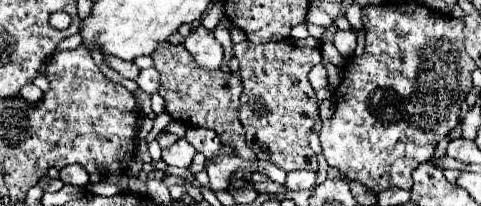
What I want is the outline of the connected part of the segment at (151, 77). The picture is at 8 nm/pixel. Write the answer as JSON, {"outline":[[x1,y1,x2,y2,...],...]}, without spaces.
{"outline":[[153,68,141,70,141,72,139,72,139,76,135,78,135,82,139,84,139,88,141,88,143,92,149,92,149,94,157,92,157,86,159,86,159,76,157,76,157,70,153,70]]}

